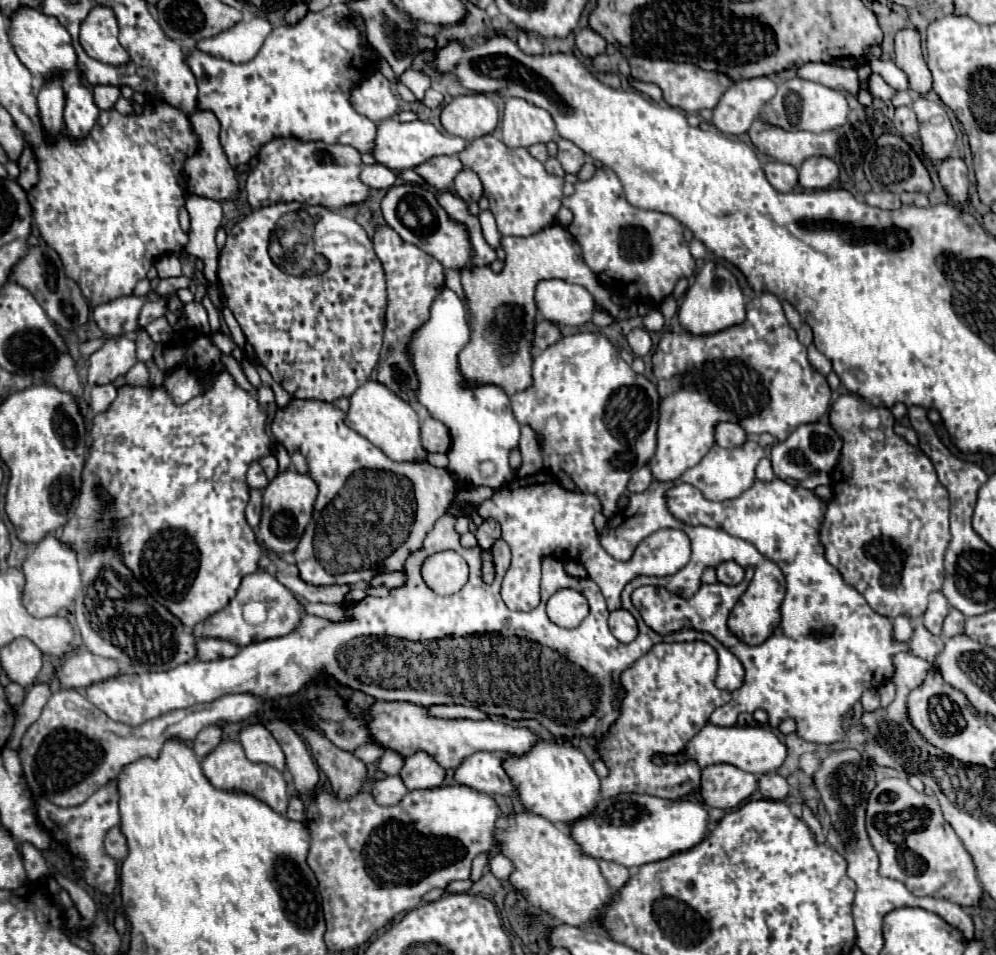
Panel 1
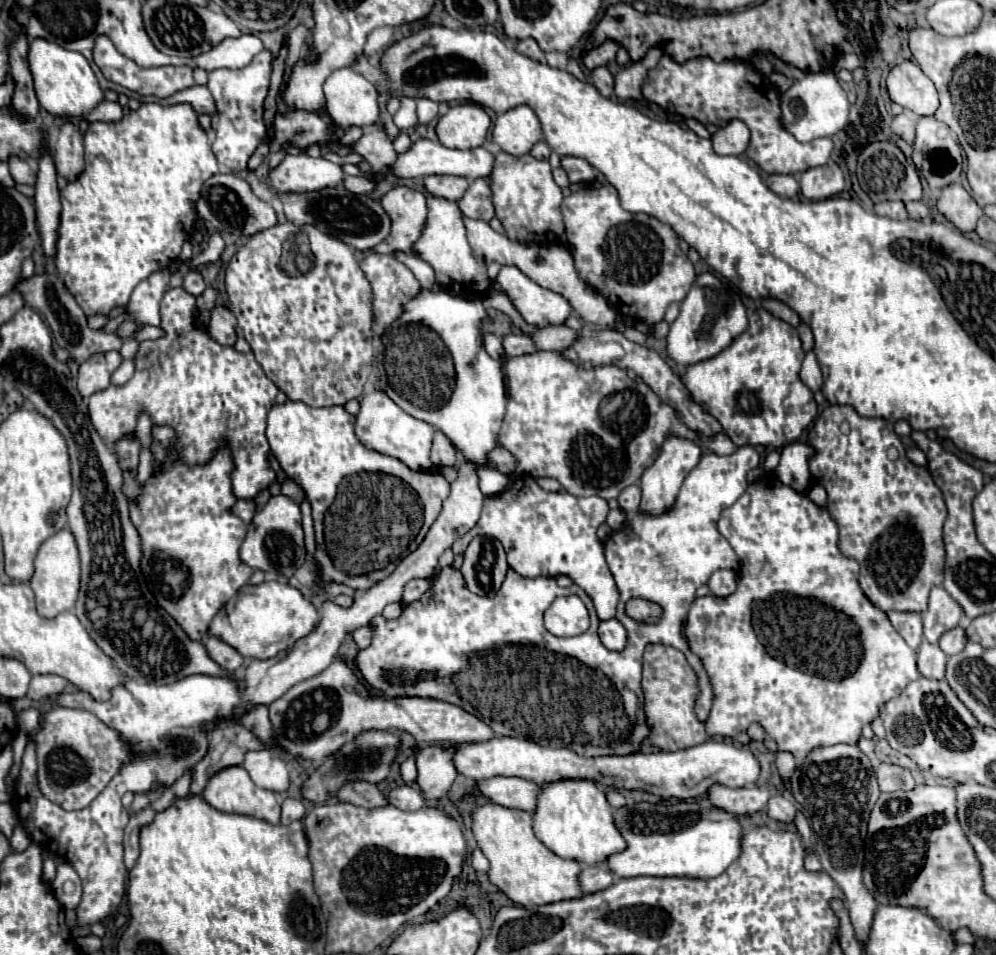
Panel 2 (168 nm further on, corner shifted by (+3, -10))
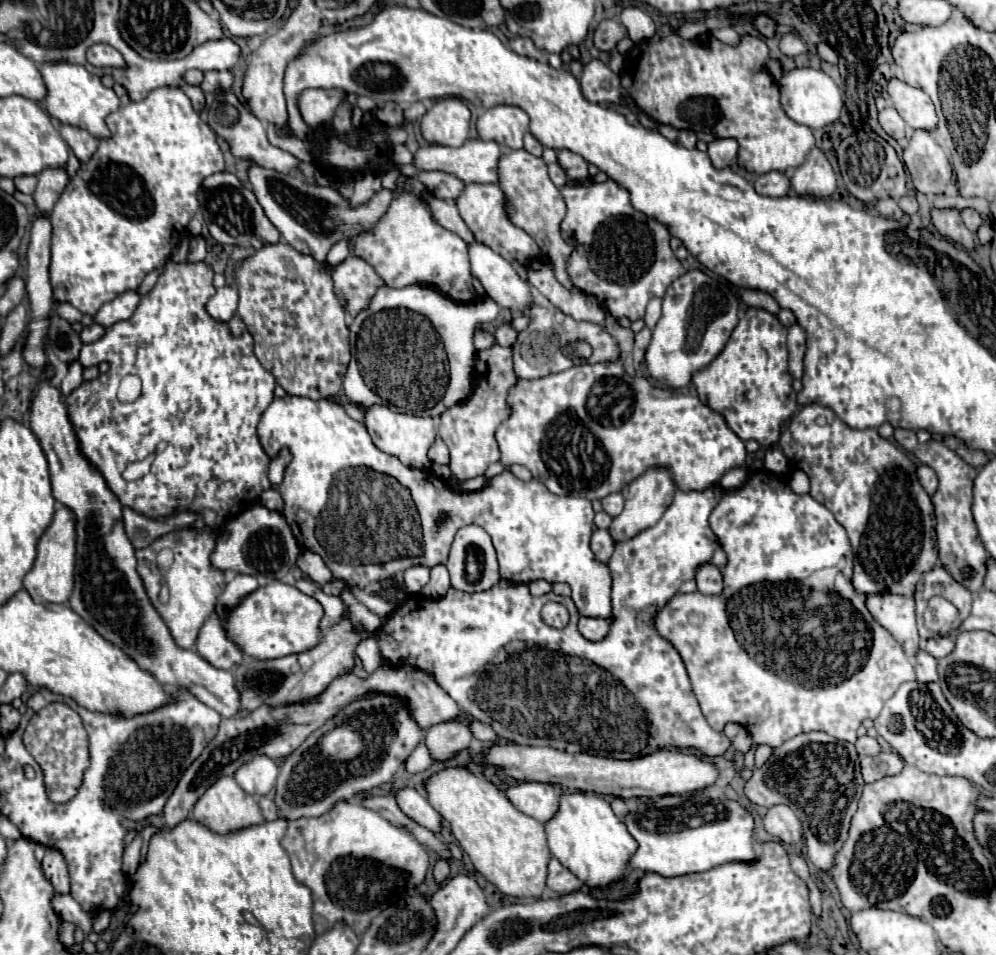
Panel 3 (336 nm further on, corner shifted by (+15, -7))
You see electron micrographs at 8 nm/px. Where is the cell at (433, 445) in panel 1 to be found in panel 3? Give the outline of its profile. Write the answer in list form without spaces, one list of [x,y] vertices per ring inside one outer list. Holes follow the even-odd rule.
[[[438,437],[438,439],[436,439],[436,443],[432,445],[432,449],[430,449],[428,457],[430,457],[430,461],[432,461],[432,463],[448,465],[448,461],[450,461],[450,457],[448,457],[448,447],[446,447],[446,443],[444,443],[440,437]]]

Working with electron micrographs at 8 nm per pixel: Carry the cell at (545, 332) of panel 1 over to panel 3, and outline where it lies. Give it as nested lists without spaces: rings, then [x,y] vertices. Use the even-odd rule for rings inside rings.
[[[476,331],[476,335],[474,335],[474,347],[480,351],[480,349],[488,349],[490,345],[494,345],[492,333],[488,333],[488,331]]]

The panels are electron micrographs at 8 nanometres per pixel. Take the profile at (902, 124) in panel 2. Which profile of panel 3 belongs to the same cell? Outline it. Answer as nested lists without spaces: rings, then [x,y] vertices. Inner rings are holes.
[[[894,107],[882,109],[880,115],[878,115],[878,121],[880,121],[882,129],[890,137],[894,137],[896,141],[904,141],[904,137],[906,137],[906,133],[904,133],[906,131],[906,123],[904,123],[904,119],[900,117],[900,113]]]

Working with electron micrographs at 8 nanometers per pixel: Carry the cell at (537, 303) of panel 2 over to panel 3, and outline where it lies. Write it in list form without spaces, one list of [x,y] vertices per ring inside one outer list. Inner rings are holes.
[[[474,241],[468,245],[468,259],[472,277],[482,283],[486,295],[494,299],[500,307],[516,313],[532,303],[528,281],[522,281],[512,263],[506,261],[502,255]]]

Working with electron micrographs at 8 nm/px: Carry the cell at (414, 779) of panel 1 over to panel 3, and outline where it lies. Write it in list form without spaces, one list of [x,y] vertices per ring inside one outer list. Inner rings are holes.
[[[460,713],[456,719],[450,719],[448,723],[432,725],[426,731],[426,739],[424,739],[432,757],[436,761],[446,761],[458,751],[468,749],[472,741],[470,723],[472,723],[472,717],[466,713]]]

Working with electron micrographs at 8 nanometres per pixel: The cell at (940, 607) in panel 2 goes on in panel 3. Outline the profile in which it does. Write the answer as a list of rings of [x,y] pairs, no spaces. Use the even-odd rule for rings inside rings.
[[[936,565],[932,571],[924,573],[920,583],[916,585],[916,595],[914,595],[916,597],[918,631],[920,631],[922,639],[934,637],[934,633],[928,631],[924,627],[924,621],[922,621],[924,607],[928,603],[928,599],[934,597],[934,595],[942,595],[942,597],[946,597],[950,603],[954,603],[958,607],[958,611],[960,611],[958,621],[960,623],[968,617],[968,611],[970,611],[970,605],[972,605],[972,593],[964,591],[964,587],[960,587],[960,583],[956,583],[956,579],[952,579],[952,575],[948,575],[948,569],[944,565]]]

